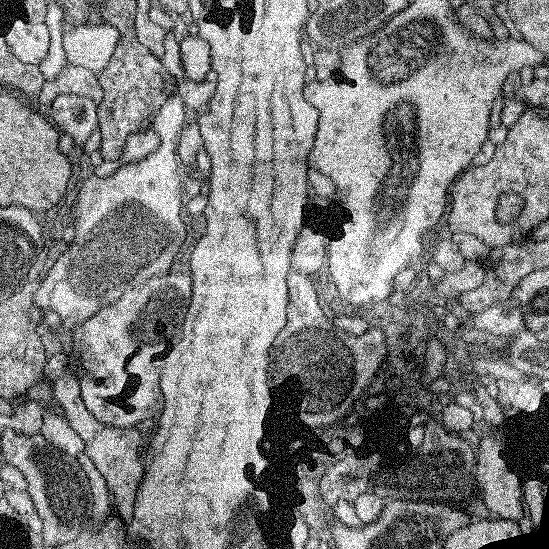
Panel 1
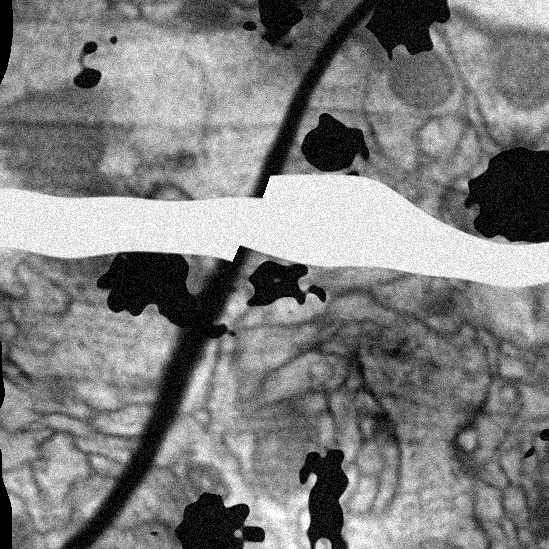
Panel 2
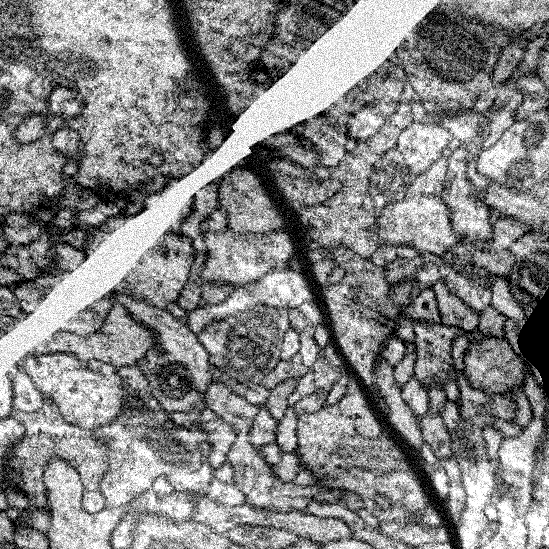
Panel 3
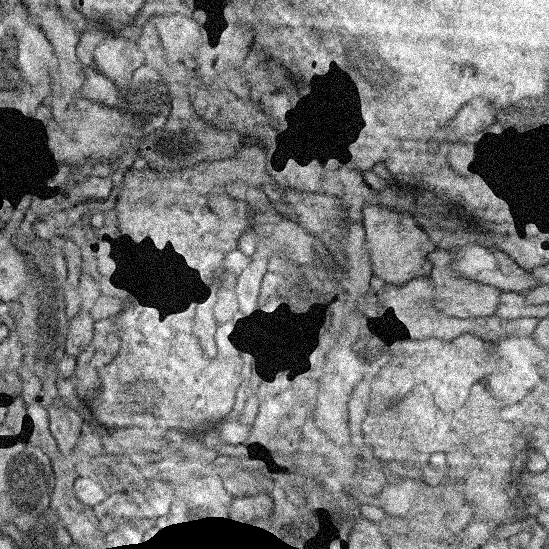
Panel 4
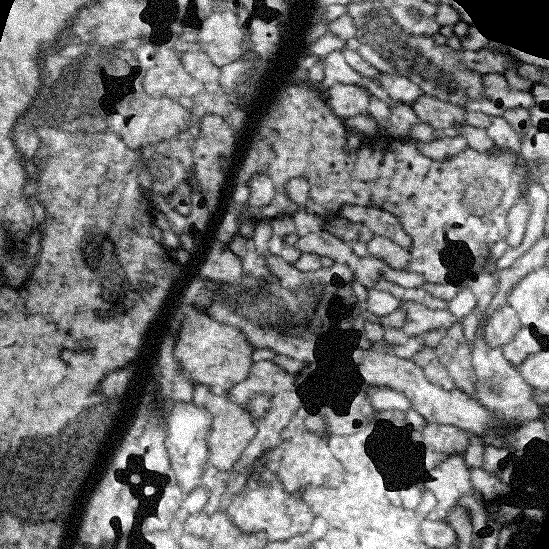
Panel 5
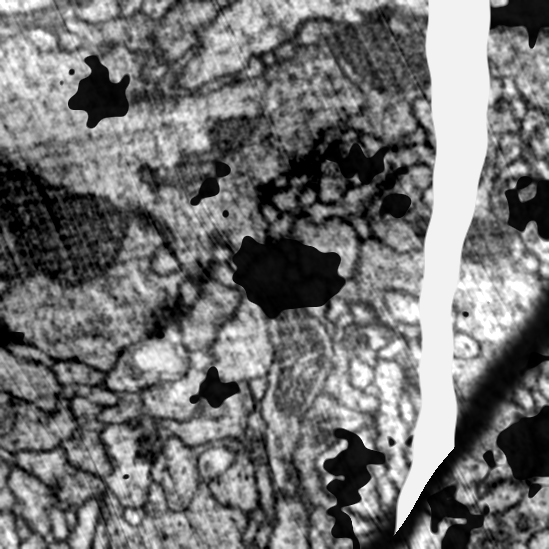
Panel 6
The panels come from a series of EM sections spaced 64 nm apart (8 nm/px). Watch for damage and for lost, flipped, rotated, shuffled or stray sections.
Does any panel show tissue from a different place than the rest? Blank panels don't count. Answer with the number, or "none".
1

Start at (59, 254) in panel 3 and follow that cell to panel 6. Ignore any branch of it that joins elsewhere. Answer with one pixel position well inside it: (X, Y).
(180, 400)

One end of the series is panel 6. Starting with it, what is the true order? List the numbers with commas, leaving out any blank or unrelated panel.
6, 5, 4, 2, 3

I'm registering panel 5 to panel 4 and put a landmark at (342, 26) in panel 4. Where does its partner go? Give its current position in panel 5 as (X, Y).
(82, 224)

